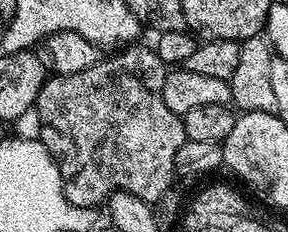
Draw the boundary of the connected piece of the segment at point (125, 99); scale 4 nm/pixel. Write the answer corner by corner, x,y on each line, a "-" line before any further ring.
137,43
132,47
122,48
125,49
122,53
117,53
114,57
106,56
104,59
95,62
91,67
87,67
87,71
50,76
37,96
35,108
41,120
40,140
52,153
53,158
57,161
57,166
61,169
61,178
66,183
65,194
71,203
97,207
108,198
110,193
118,191
131,193
139,199
150,203
157,203
160,202
161,196
164,193
168,193
174,188
173,181
175,182
179,147
183,147
183,143
187,139
185,135
185,123
182,114
171,111
171,107
167,107
167,103
163,99
163,83
165,82
165,74
167,72
165,62
161,61
156,48
149,46
148,49
147,46
141,44

